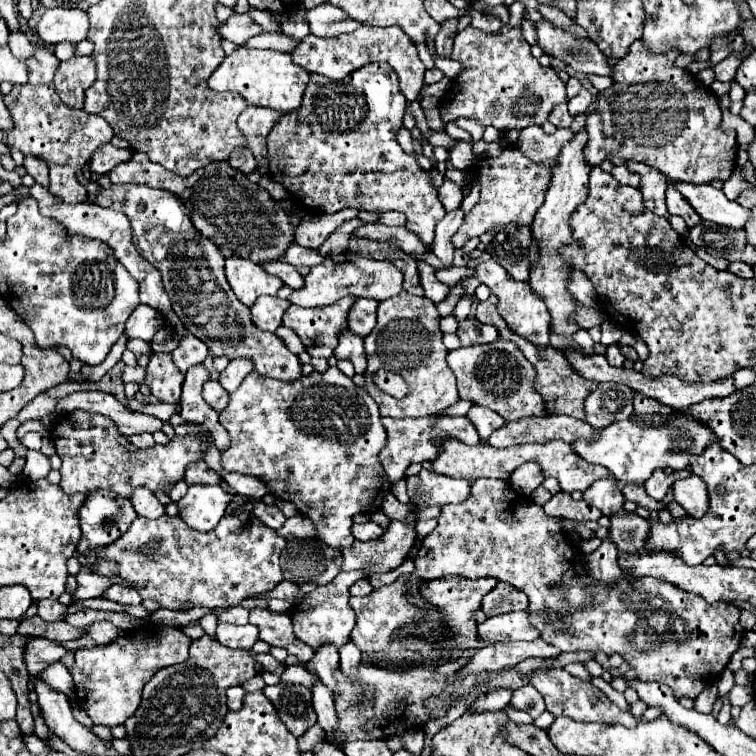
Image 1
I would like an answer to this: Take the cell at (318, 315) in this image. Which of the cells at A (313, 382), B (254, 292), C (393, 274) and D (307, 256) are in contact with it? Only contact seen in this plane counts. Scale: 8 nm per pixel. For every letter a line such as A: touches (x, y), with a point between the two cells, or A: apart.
A: apart
B: apart
C: touches (323, 305)
D: apart

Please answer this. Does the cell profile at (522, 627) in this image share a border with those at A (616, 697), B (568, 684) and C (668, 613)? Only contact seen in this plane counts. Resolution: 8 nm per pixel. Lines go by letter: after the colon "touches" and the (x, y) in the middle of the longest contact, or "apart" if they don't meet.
A: apart
B: apart
C: touches (534, 625)

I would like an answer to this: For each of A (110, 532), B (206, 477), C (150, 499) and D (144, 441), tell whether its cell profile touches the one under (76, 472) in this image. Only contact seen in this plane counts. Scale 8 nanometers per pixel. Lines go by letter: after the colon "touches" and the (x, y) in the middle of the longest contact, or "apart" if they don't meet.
A: touches (110, 491)
B: touches (189, 465)
C: touches (142, 487)
D: touches (147, 447)

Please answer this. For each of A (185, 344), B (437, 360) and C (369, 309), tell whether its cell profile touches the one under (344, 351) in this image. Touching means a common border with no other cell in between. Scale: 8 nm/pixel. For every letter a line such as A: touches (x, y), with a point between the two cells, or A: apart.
A: apart
B: touches (365, 356)
C: touches (355, 333)

